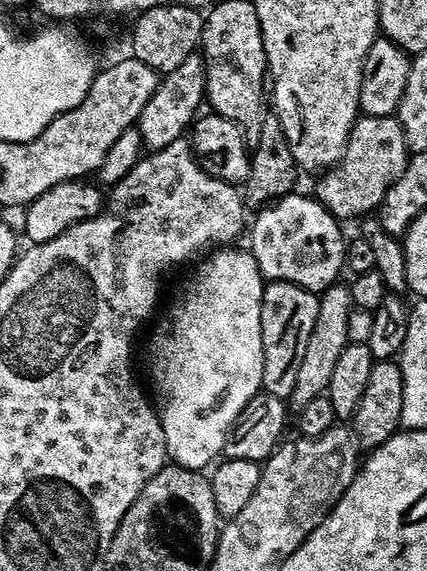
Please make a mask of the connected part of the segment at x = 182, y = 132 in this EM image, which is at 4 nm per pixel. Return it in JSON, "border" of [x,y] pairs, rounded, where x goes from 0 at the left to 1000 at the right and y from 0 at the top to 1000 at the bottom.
{"border":[[[471,96],[438,103],[438,110],[419,117],[419,124],[384,130],[382,140],[370,147],[354,180],[344,180],[326,214],[330,247],[342,254],[342,263],[365,264],[400,257],[400,250],[426,245],[450,228],[482,175],[482,152],[480,103]]]}

